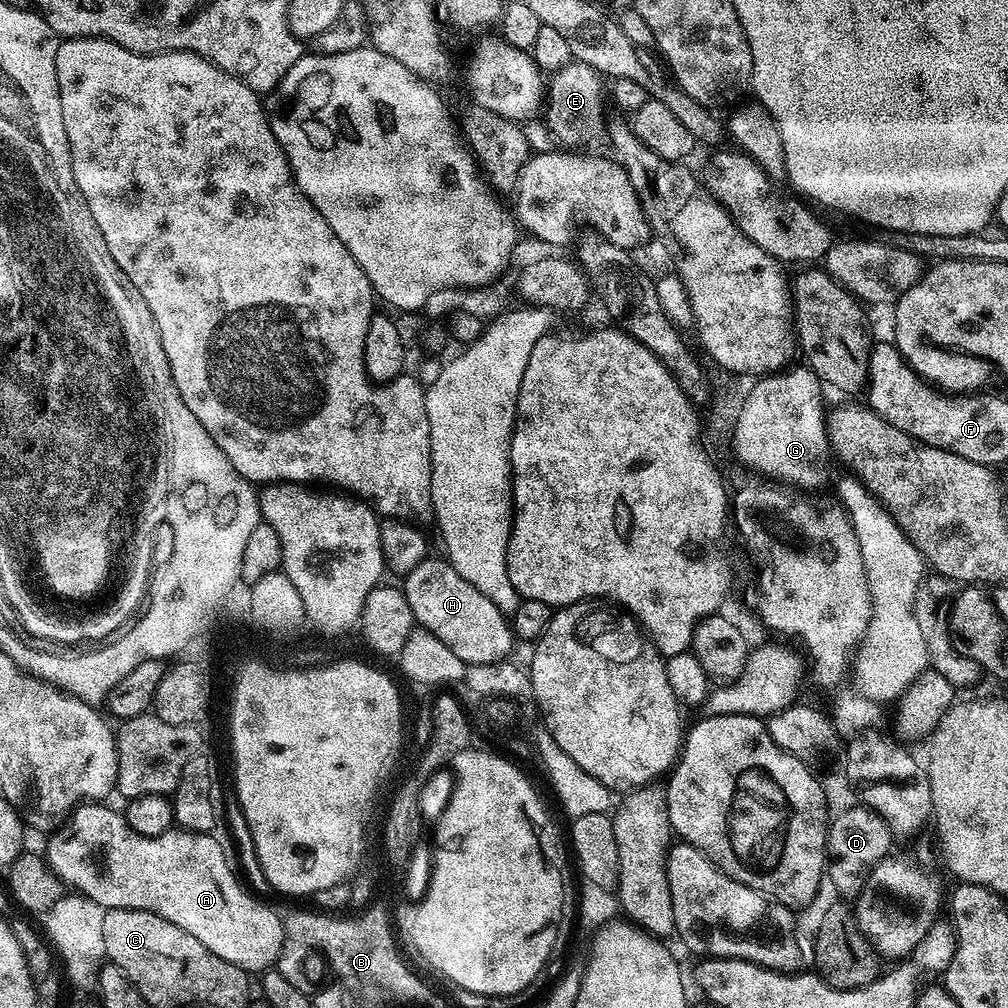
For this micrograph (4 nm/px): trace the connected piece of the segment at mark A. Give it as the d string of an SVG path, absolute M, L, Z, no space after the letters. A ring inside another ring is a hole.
M85 802L72 809L70 815L51 833L52 836L48 840L48 852L46 851L46 864L47 867L55 873L57 879L68 884L69 889L75 890L79 895L90 898L94 902L98 902L105 910L109 908L133 908L134 910L150 911L156 915L160 915L162 918L166 918L167 922L172 922L182 930L186 930L188 934L197 935L205 934L204 932L224 932L220 936L220 940L211 940L210 938L204 940L204 944L207 950L212 951L218 956L218 958L224 959L228 963L233 963L234 966L243 968L249 974L260 974L267 969L271 969L277 958L280 957L280 951L282 950L282 942L285 940L284 935L284 922L281 913L276 913L274 909L268 904L263 904L263 899L257 898L245 885L242 883L241 877L236 877L236 872L232 869L232 864L228 861L228 856L224 853L224 848L215 839L215 835L206 832L186 832L183 830L173 830L166 834L158 834L154 838L146 838L142 834L138 834L134 830L130 830L127 826L116 828L116 820L118 824L118 812L112 808L107 808L107 803L104 802ZM124 867L126 871L132 872L132 880L136 884L140 884L140 888L123 888L122 885L116 884L116 868Z

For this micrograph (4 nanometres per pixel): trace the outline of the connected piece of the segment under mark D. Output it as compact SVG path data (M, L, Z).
M855 806L848 808L840 817L833 819L828 828L828 840L826 852L830 857L826 872L831 878L832 884L844 896L859 897L864 890L864 882L867 880L872 868L885 856L893 851L892 839L894 833L888 827L887 821L873 808Z

